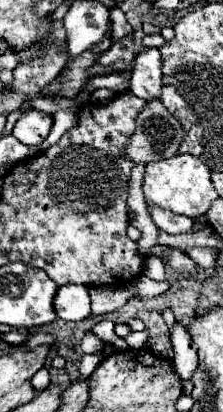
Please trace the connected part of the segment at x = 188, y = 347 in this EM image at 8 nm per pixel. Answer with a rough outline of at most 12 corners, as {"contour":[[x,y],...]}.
{"contour":[[183,325],[171,331],[173,367],[181,379],[197,369],[197,349]]}

